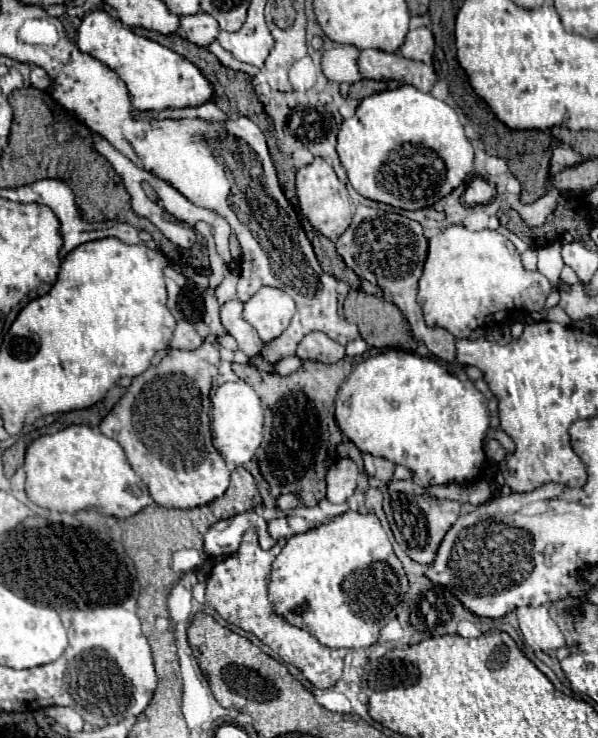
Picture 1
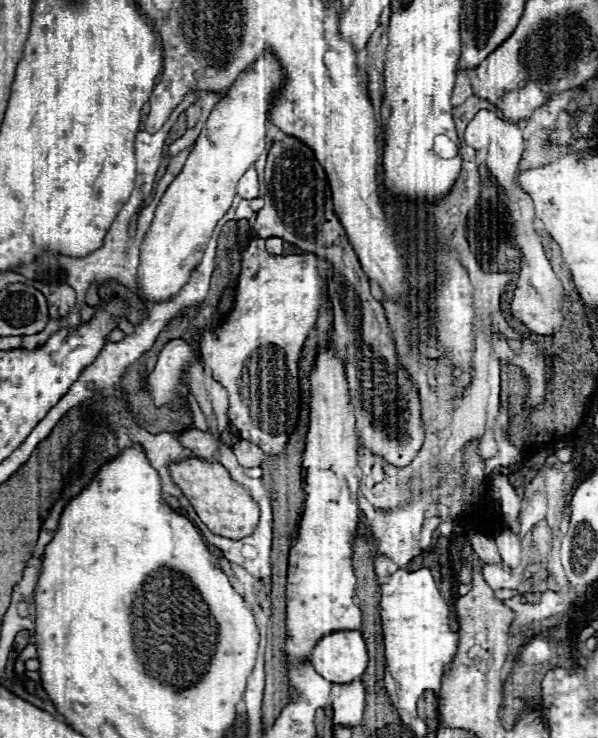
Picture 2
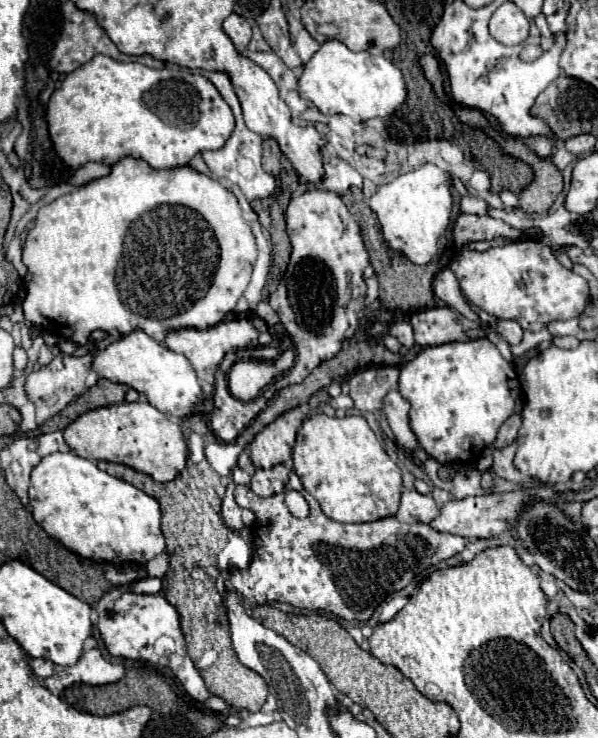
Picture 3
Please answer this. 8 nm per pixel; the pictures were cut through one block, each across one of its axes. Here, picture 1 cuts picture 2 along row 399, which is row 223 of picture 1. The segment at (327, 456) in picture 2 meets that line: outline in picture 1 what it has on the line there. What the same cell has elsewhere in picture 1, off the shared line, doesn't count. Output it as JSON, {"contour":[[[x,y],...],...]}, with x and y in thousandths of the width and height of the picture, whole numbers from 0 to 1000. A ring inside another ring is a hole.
{"contour":[[[525,214],[522,222],[515,222],[495,233],[495,263],[502,271],[505,290],[515,295],[515,301],[535,317],[548,320],[552,325],[562,325],[585,306],[589,293],[592,293],[592,287],[589,287],[592,276],[582,266],[579,249],[565,244],[565,238],[559,236],[555,225],[545,217]]]}

